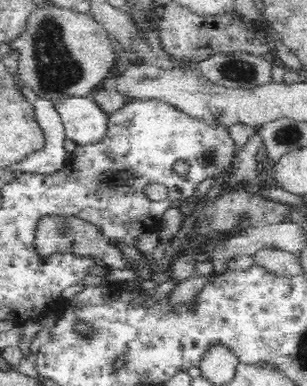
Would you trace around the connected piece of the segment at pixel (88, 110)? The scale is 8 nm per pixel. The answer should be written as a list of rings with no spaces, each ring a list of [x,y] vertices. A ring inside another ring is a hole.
[[[62,96],[54,108],[64,126],[65,139],[77,146],[98,143],[107,131],[108,117],[92,97]]]

